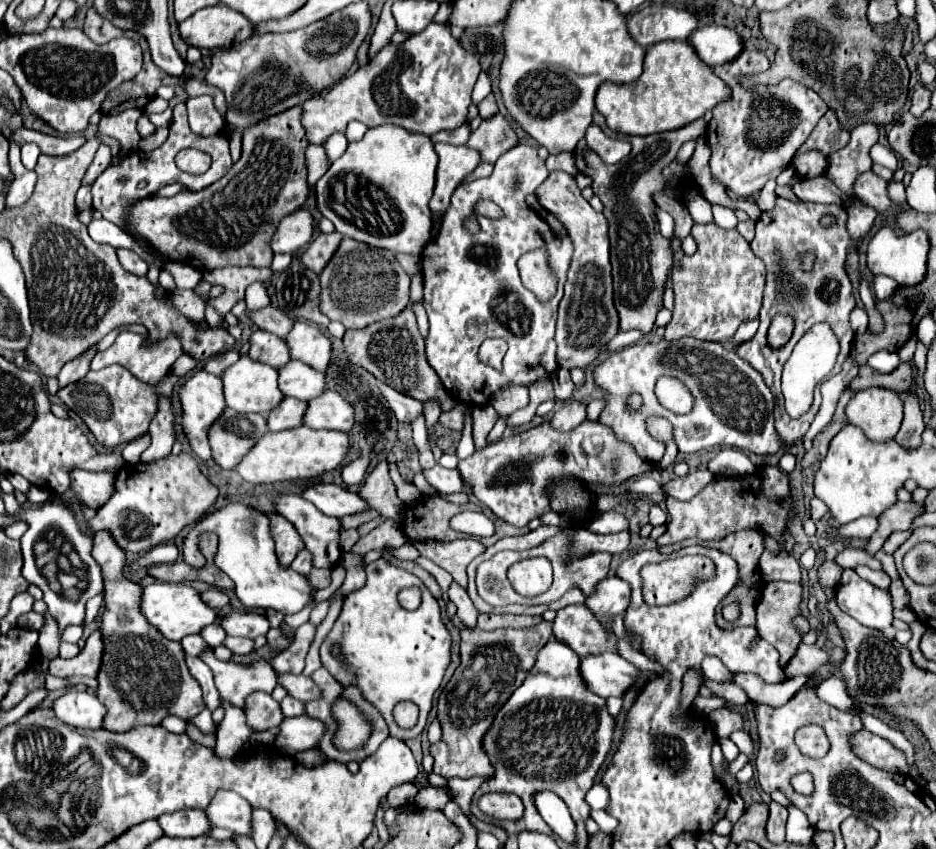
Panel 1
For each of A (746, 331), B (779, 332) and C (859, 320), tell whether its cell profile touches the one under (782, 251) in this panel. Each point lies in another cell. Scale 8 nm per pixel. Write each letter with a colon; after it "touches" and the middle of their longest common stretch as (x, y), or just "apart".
A: touches (752, 337)
B: touches (770, 325)
C: touches (850, 321)

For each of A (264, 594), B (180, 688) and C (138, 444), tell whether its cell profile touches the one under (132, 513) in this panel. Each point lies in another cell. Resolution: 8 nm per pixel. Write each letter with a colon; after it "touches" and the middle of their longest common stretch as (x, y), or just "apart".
A: touches (201, 517)
B: touches (113, 538)
C: touches (134, 463)

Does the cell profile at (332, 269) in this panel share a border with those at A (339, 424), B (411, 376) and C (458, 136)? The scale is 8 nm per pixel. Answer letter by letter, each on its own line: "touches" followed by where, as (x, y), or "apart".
A: apart
B: touches (379, 320)
C: apart

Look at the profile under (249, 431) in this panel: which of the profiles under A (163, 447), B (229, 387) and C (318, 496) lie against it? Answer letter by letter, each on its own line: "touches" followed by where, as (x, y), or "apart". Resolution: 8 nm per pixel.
A: apart
B: touches (245, 412)
C: apart

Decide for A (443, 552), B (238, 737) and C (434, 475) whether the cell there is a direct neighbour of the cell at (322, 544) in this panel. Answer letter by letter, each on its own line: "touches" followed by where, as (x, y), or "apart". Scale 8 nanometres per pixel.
A: apart
B: apart
C: apart

